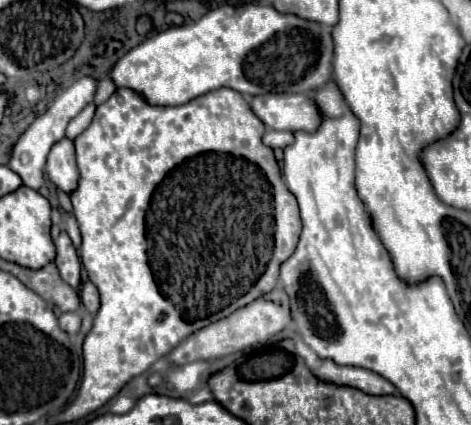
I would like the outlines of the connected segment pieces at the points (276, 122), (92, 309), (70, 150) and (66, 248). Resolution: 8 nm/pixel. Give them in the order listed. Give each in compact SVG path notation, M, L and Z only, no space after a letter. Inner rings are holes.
M268 93L250 101L252 111L268 129L314 133L320 123L320 111L308 93Z
M84 283L80 289L80 299L84 303L84 307L88 309L90 315L96 315L96 311L100 309L100 299L98 299L98 289L94 283Z
M62 139L52 147L46 163L46 173L50 181L66 195L70 195L74 187L78 187L78 167L76 167L74 143L70 139Z
M66 231L60 233L60 237L56 239L56 249L58 249L58 255L54 259L54 263L58 265L58 271L60 271L60 277L74 289L80 287L80 269L82 269L82 263L80 263L80 257L78 257L78 251L76 247L72 245L70 237Z

